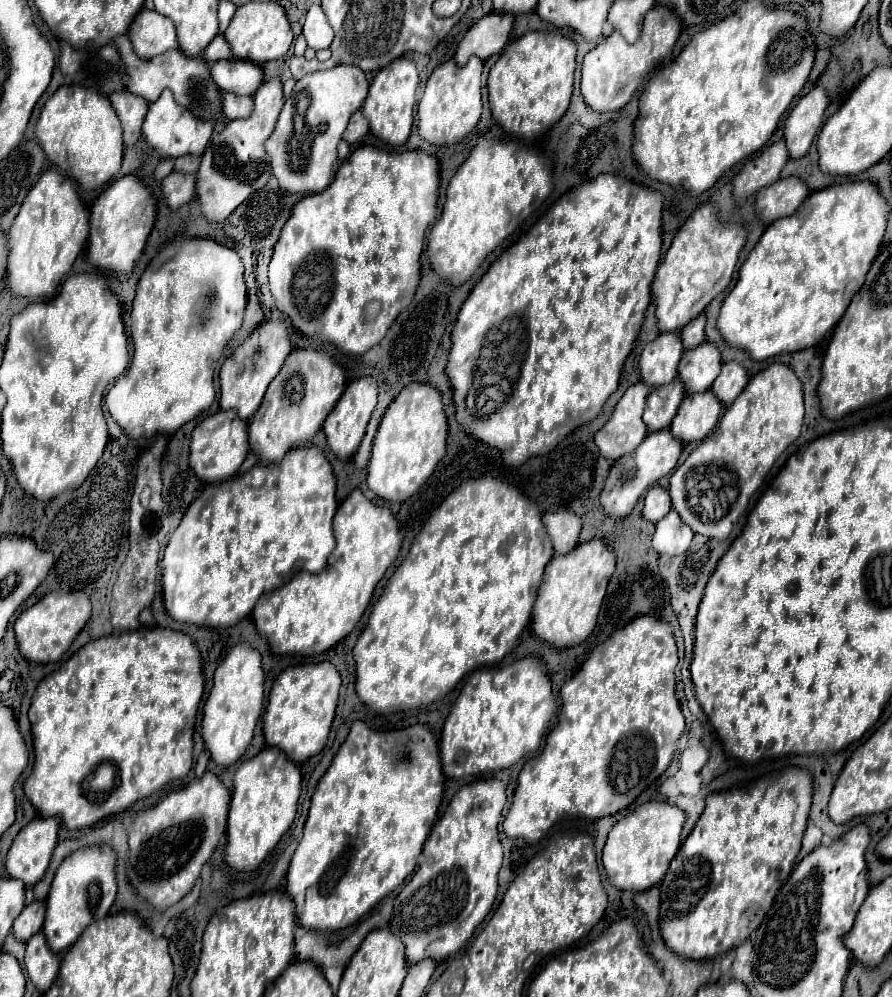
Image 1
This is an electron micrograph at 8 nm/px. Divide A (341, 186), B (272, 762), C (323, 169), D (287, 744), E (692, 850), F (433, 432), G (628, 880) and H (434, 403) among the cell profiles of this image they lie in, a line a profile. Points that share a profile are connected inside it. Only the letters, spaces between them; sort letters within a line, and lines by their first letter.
A
B
C
D
E
F H
G

